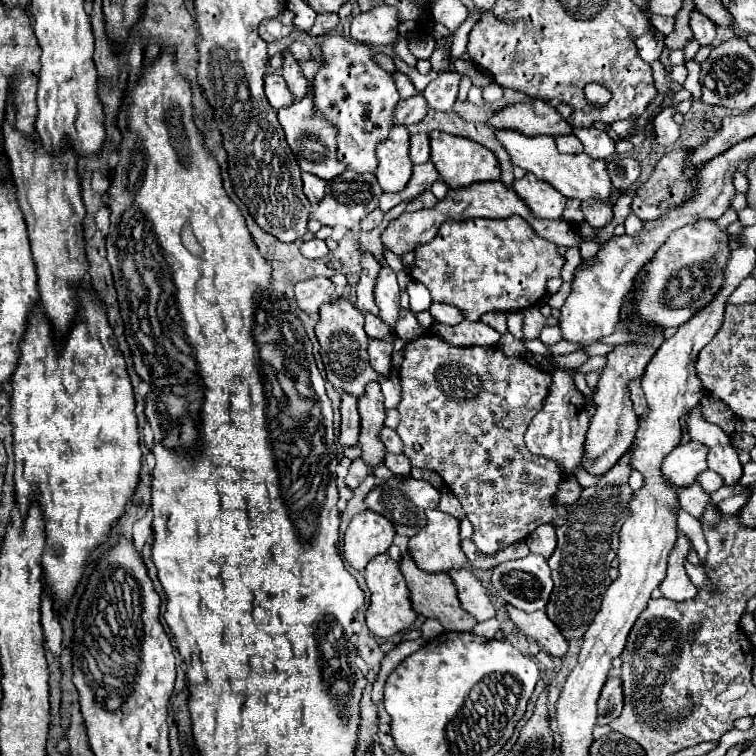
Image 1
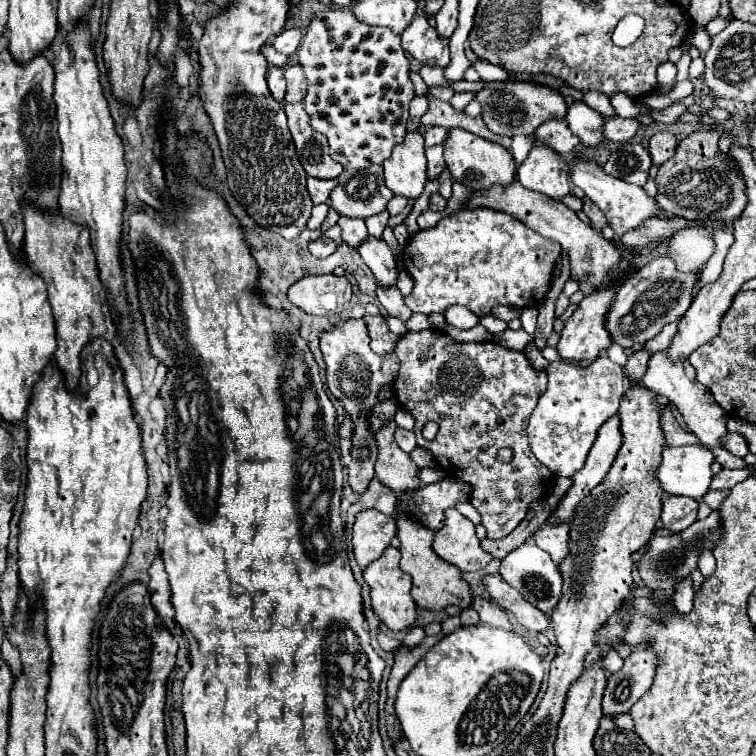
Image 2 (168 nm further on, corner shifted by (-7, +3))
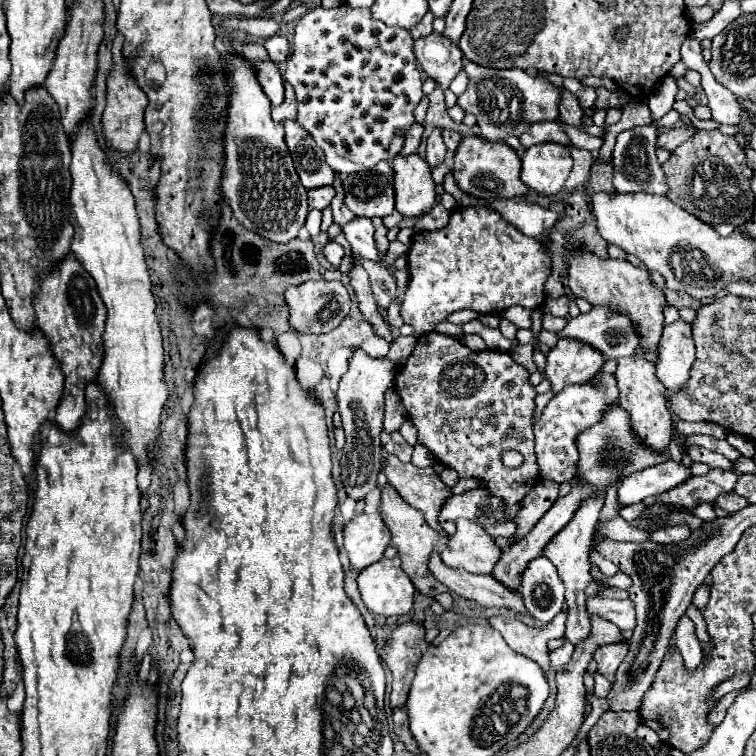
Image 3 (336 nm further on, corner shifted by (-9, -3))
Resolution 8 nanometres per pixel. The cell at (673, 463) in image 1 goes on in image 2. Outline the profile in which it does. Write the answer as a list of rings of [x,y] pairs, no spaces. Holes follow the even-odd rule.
[[[665,446],[663,460],[653,474],[663,492],[701,500],[711,484],[711,462],[713,454],[705,446]]]

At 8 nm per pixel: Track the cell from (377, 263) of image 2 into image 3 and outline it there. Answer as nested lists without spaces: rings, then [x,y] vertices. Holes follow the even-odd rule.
[[[355,218],[347,228],[343,228],[345,238],[351,244],[355,256],[369,258],[373,262],[381,262],[381,252],[373,240],[373,224],[367,218]]]

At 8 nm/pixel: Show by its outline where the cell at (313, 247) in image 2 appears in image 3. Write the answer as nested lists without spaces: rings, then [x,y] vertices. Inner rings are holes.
[[[327,242],[327,244],[323,246],[323,254],[325,254],[325,258],[327,258],[333,266],[339,266],[345,252],[343,252],[343,246],[339,246],[337,242]]]

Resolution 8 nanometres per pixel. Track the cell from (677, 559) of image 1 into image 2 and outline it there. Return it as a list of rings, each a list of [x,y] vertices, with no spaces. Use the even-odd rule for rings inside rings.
[[[685,578],[681,582],[677,582],[675,594],[673,594],[673,604],[677,608],[679,614],[689,614],[693,608],[693,586],[691,586],[691,578]]]

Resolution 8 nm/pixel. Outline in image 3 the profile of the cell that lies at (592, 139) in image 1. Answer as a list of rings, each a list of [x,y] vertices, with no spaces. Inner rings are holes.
[[[561,92],[563,94],[563,100],[559,104],[559,122],[563,126],[575,126],[575,128],[583,128],[583,108],[579,108],[579,102],[573,94],[569,92]]]

